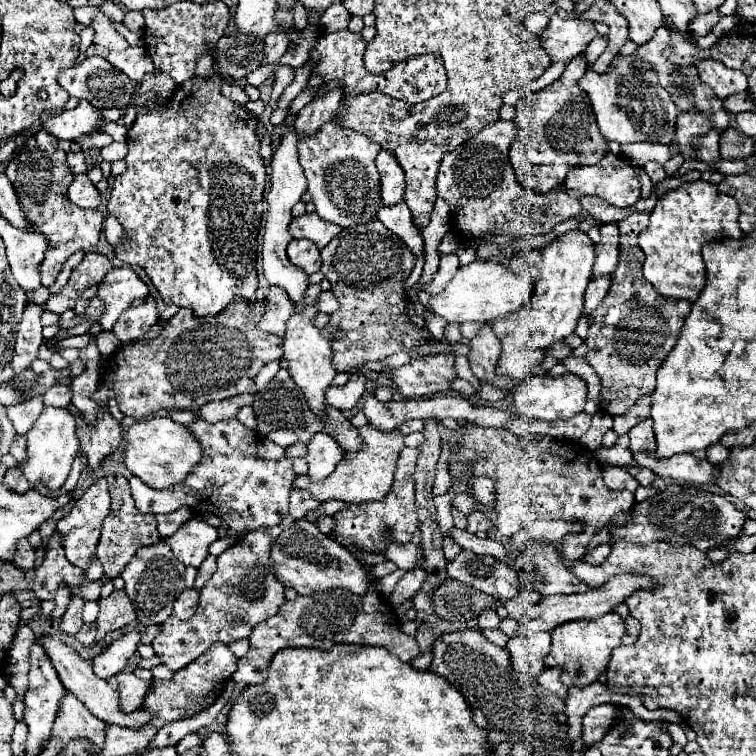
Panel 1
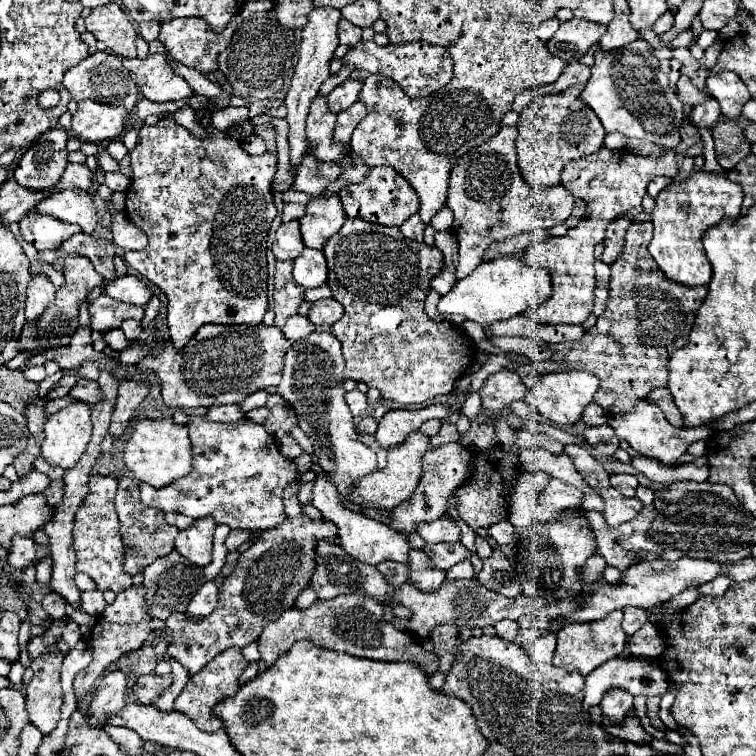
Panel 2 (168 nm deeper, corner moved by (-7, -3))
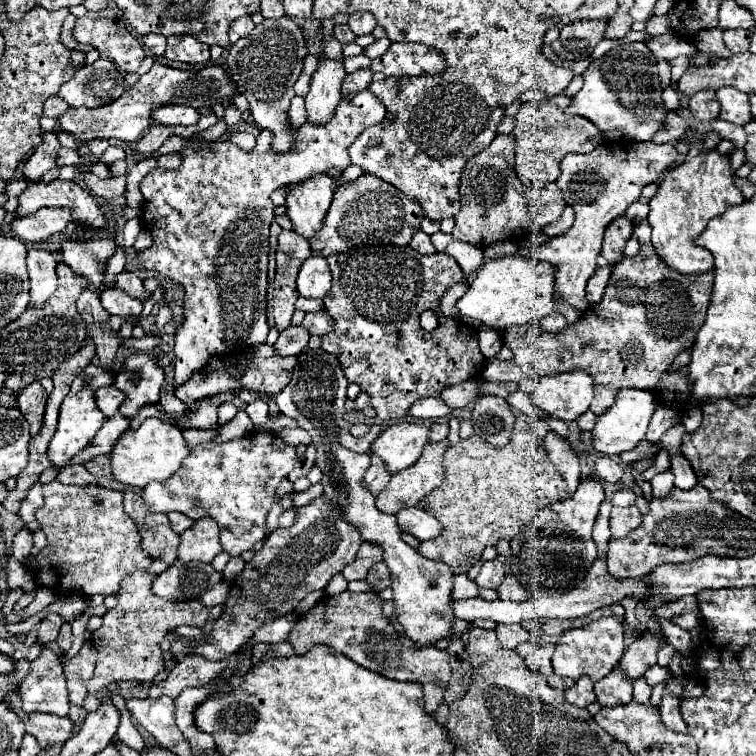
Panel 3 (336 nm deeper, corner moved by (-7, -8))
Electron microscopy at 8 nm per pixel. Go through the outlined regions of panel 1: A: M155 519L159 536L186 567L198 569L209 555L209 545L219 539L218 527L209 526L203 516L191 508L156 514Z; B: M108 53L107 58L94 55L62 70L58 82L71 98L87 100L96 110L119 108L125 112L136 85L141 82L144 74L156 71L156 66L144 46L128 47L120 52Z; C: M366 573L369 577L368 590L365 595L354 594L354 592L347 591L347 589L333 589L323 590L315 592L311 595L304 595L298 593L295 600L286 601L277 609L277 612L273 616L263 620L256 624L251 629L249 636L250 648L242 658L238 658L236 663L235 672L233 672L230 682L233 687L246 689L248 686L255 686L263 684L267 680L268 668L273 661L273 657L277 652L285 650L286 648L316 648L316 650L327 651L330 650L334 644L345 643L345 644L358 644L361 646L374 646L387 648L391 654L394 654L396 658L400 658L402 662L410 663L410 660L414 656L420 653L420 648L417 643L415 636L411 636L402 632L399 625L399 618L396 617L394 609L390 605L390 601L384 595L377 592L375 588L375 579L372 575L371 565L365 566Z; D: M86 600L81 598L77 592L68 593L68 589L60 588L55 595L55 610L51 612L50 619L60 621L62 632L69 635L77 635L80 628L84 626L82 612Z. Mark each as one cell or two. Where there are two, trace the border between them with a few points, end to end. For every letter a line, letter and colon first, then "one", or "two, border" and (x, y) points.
A: two, border (198, 515), (188, 519), (166, 541)
B: two, border (106, 58), (121, 71), (135, 85)
C: one
D: two, border (70, 593), (70, 600), (60, 620)

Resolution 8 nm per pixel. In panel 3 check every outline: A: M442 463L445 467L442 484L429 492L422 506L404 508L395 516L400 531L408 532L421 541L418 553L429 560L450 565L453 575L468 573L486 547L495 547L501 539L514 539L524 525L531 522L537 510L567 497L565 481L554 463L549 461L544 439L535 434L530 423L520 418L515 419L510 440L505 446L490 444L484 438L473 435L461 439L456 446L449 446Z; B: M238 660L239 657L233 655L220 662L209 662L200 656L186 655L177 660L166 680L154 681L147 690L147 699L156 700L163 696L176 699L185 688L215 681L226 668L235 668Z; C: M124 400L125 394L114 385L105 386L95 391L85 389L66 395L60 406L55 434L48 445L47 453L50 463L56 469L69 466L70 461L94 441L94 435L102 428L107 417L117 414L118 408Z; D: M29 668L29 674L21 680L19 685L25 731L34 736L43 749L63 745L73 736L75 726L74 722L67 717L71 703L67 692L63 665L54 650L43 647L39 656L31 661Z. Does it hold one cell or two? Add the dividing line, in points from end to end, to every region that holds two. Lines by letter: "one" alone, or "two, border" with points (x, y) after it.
A: two, border (422, 505), (441, 523), (442, 531), (434, 538), (421, 542)
B: one
C: two, border (95, 391), (95, 405), (106, 417)
D: two, border (24, 715), (42, 712), (66, 717)

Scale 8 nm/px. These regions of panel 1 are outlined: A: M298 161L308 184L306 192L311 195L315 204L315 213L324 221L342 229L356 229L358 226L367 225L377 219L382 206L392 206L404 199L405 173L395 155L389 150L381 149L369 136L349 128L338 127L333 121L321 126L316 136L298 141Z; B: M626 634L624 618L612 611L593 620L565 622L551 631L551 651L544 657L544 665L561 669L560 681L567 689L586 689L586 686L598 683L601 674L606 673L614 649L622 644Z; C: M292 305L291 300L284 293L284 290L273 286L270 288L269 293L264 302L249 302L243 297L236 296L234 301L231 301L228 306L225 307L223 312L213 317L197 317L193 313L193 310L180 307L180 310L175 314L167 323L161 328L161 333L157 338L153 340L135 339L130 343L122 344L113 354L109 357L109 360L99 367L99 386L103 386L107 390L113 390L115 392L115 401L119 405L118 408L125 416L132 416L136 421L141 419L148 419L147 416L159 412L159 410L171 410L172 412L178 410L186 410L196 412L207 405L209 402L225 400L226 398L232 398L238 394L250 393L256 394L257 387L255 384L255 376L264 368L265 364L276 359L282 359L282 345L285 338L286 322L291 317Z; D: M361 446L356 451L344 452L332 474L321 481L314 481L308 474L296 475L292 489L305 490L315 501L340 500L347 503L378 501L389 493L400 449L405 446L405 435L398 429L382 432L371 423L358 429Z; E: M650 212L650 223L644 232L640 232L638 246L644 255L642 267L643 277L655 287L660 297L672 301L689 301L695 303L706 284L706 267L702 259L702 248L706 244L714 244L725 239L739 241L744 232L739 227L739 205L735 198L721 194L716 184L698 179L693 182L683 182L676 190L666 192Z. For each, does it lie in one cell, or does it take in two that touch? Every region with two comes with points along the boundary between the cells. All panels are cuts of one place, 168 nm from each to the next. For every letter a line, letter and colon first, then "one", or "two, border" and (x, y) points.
A: two, border (382, 149), (375, 156), (374, 161), (380, 175), (380, 194), (384, 205)
B: one
C: two, border (266, 301), (265, 310), (258, 320), (257, 326), (283, 339)
D: one
E: one

